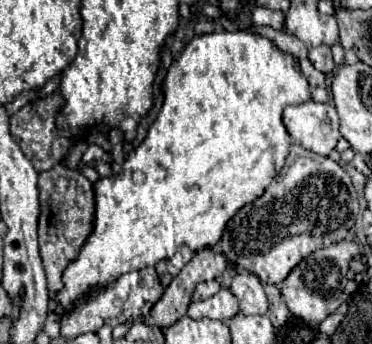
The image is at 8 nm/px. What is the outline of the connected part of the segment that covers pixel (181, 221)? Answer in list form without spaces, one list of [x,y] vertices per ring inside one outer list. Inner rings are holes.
[[[221,29],[213,33],[192,37],[192,41],[184,47],[180,57],[174,59],[174,63],[170,65],[170,69],[168,69],[168,73],[166,73],[166,77],[162,81],[162,93],[164,93],[164,103],[162,103],[162,107],[158,111],[156,121],[150,125],[144,141],[132,153],[128,153],[128,157],[126,157],[126,161],[122,165],[122,171],[130,171],[130,173],[140,171],[144,179],[134,179],[132,175],[110,175],[110,177],[100,177],[94,183],[94,199],[96,199],[94,229],[86,237],[78,257],[72,263],[68,263],[68,267],[62,273],[64,287],[62,287],[62,291],[58,291],[54,295],[54,301],[56,301],[54,311],[58,315],[72,313],[76,309],[76,299],[86,299],[84,295],[92,287],[104,289],[104,287],[112,285],[126,271],[140,271],[144,267],[154,267],[158,261],[170,259],[180,245],[188,245],[192,251],[200,251],[204,247],[214,247],[220,241],[220,237],[224,233],[224,227],[234,217],[234,213],[238,209],[242,209],[246,203],[252,203],[254,199],[258,199],[264,193],[264,189],[272,183],[272,179],[278,175],[280,167],[284,165],[284,159],[286,159],[288,149],[290,149],[290,135],[288,135],[286,127],[282,125],[282,111],[284,111],[286,105],[300,105],[300,103],[308,101],[310,99],[310,85],[308,85],[306,77],[300,73],[296,57],[282,53],[270,39],[260,37],[260,35],[252,35],[252,33],[246,33],[246,31],[230,33],[230,31]]]

